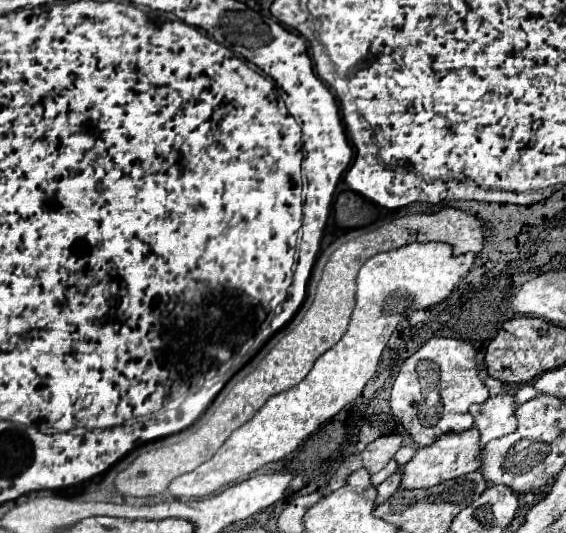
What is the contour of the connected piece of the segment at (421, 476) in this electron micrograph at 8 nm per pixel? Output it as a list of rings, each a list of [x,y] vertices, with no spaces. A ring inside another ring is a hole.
[[[476,426],[460,434],[444,434],[434,444],[420,448],[412,462],[398,468],[398,472],[404,474],[402,488],[430,488],[440,482],[476,472],[480,468],[480,454],[482,446],[480,446],[480,432],[476,430]]]

